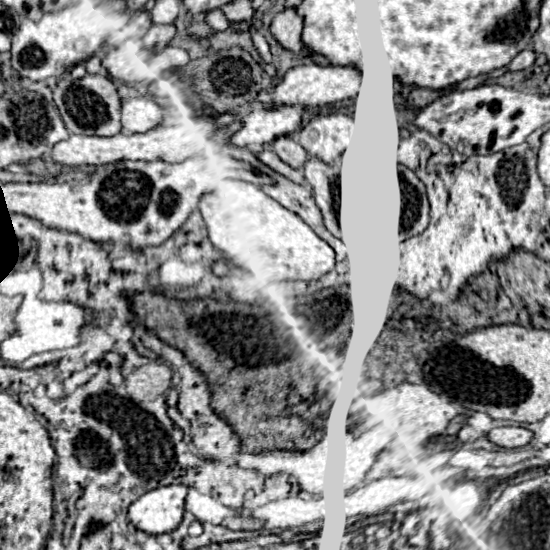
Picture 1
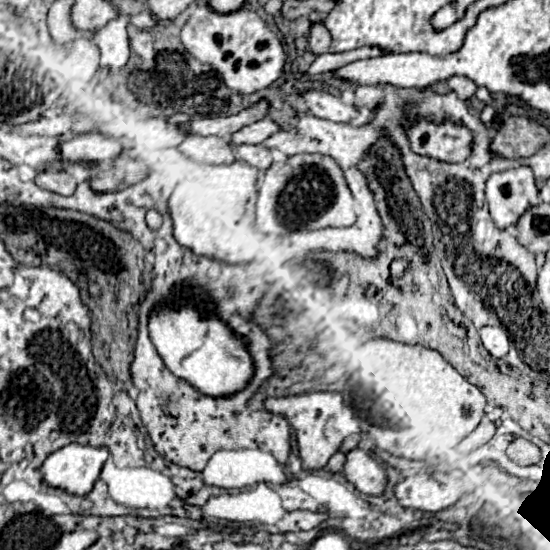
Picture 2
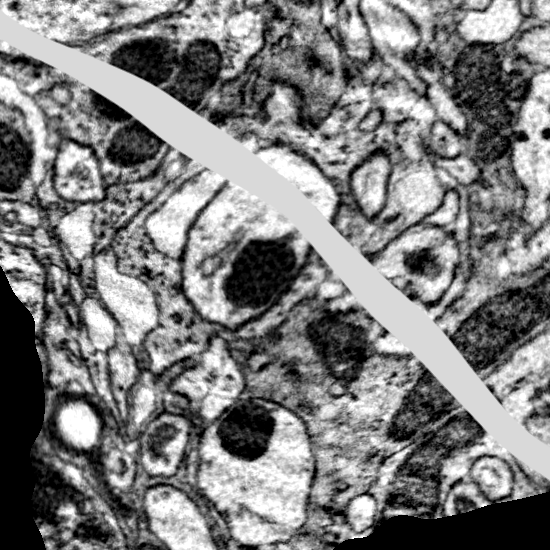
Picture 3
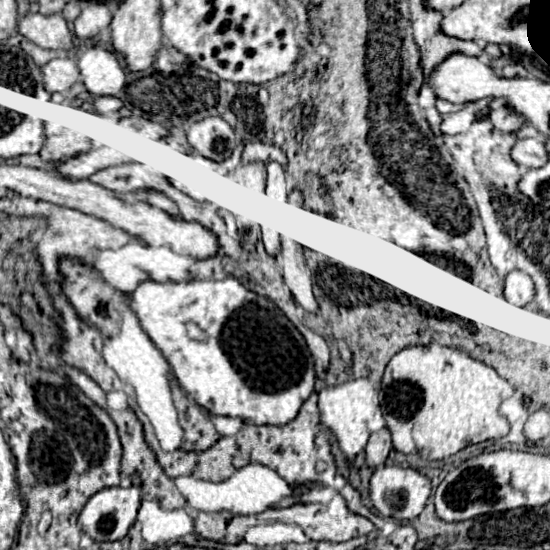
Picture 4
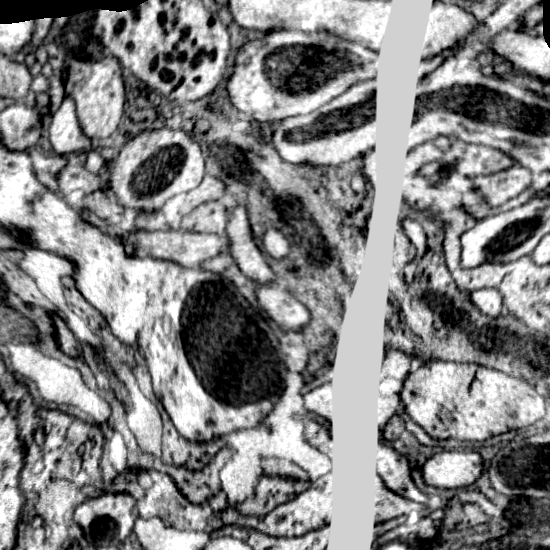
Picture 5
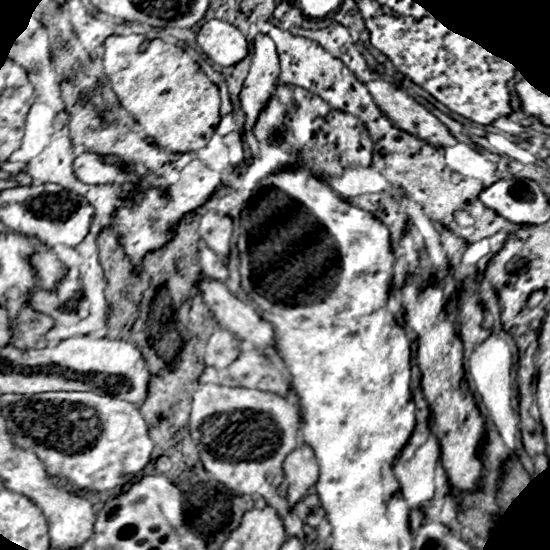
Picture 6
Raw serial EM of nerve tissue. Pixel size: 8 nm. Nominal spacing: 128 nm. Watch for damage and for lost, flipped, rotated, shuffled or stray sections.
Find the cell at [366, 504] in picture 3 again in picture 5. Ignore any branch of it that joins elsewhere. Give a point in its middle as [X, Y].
[490, 301]

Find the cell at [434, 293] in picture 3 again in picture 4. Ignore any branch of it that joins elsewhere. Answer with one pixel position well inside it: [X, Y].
[295, 266]

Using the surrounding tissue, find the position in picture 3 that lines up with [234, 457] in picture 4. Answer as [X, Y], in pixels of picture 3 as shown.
[146, 275]

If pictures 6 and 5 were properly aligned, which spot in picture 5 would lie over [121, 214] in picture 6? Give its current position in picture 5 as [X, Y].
[421, 284]

